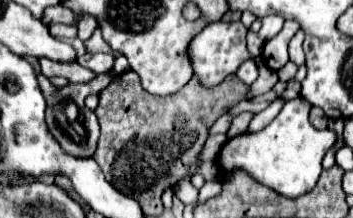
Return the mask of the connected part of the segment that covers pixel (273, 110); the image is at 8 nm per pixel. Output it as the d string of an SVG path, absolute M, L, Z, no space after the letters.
M277 97L265 111L261 111L261 113L257 113L257 115L253 117L253 121L251 121L251 125L249 125L249 131L261 131L261 129L265 129L265 127L277 117L277 113L281 111L283 105L285 105L285 101L283 101L281 97Z

